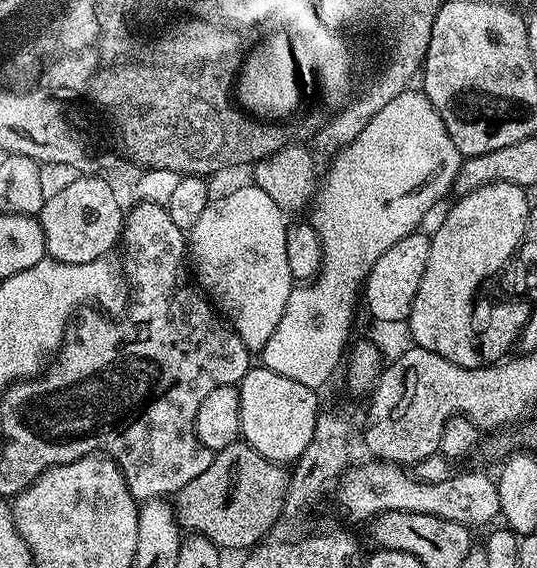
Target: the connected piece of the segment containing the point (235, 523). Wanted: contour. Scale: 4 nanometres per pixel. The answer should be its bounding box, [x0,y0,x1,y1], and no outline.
[172,440,290,551]

